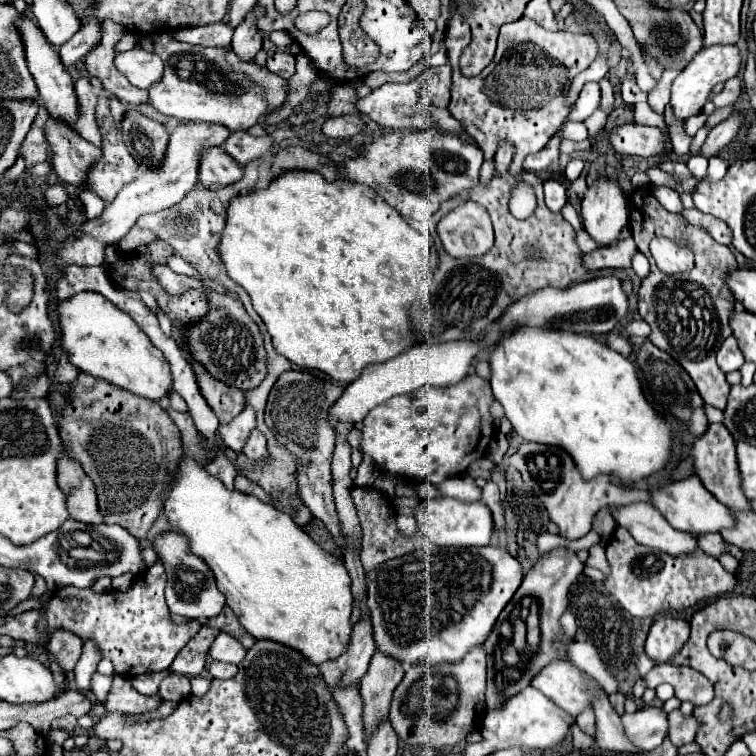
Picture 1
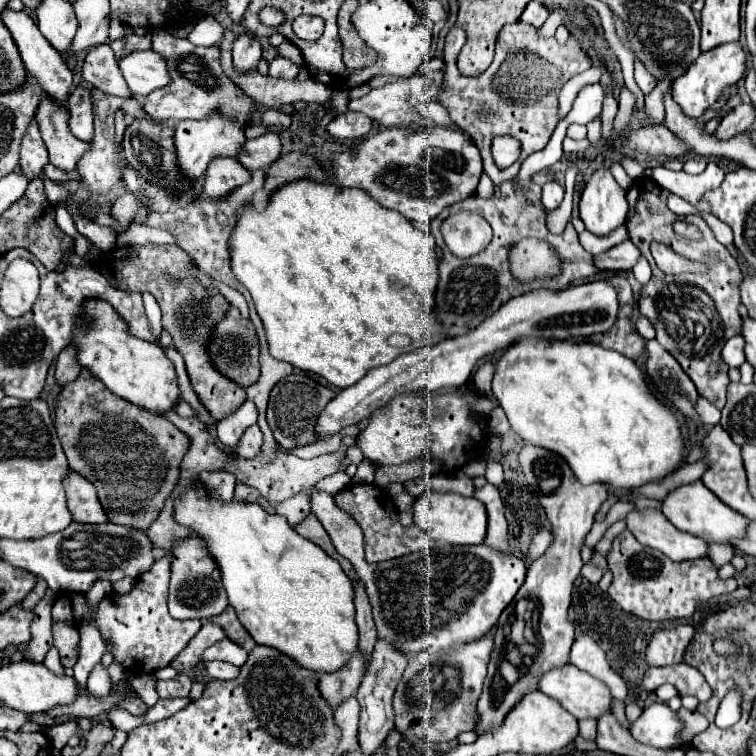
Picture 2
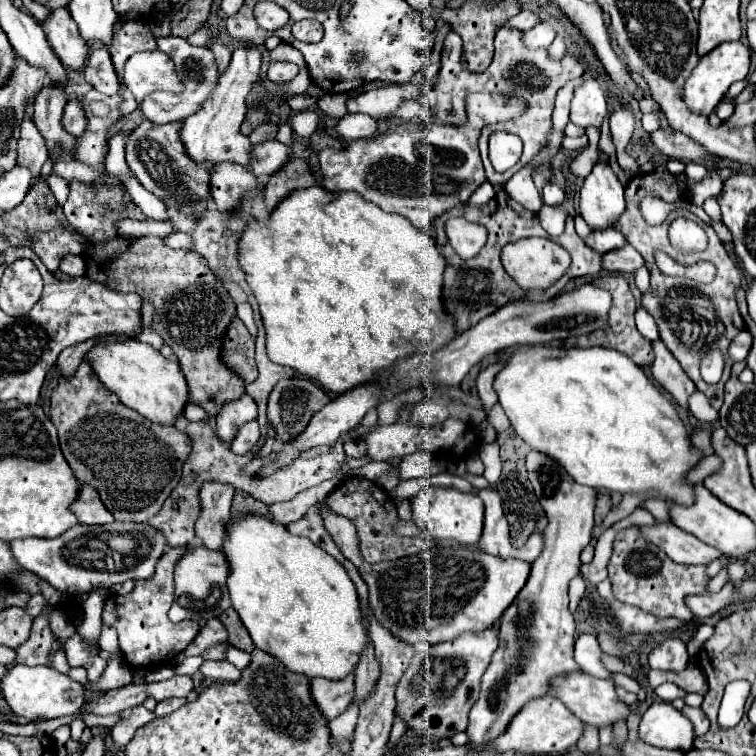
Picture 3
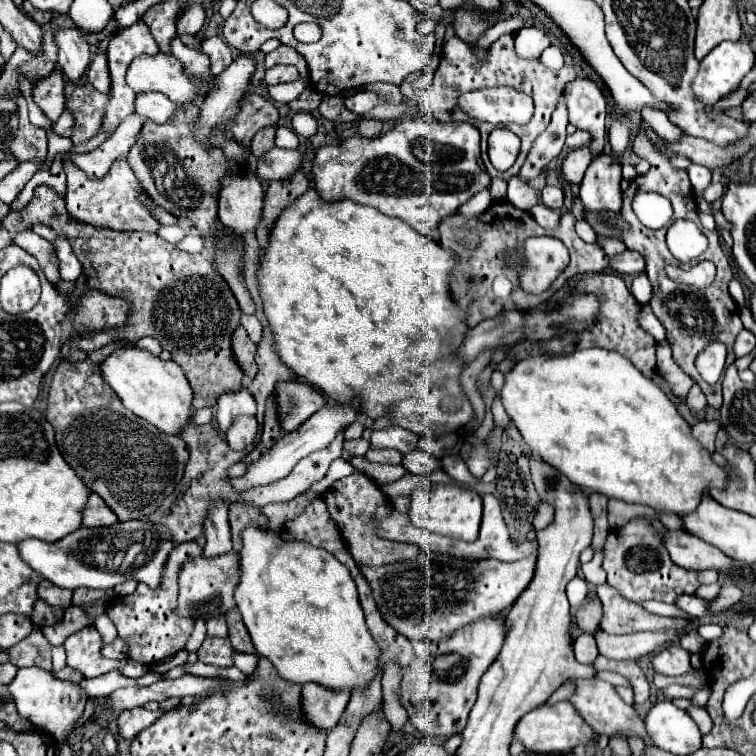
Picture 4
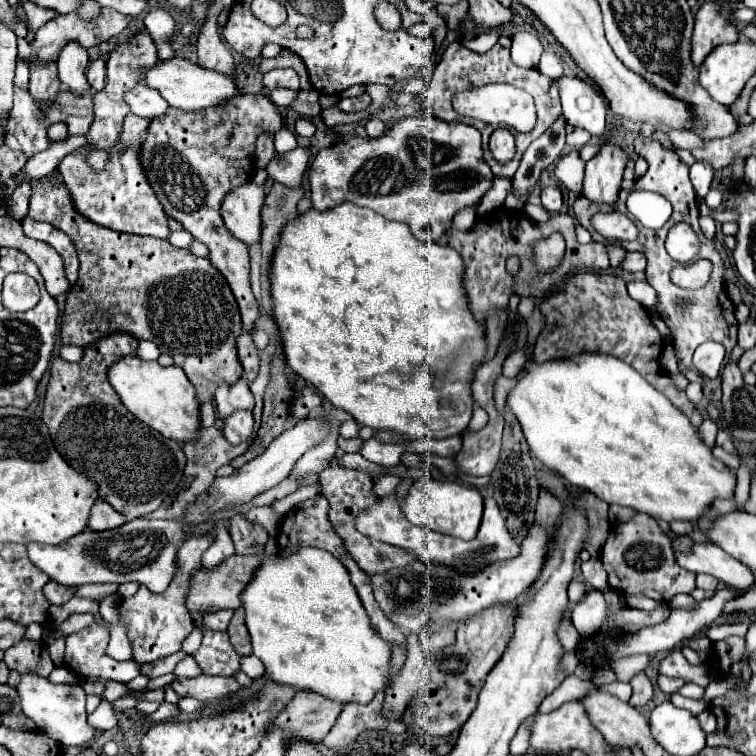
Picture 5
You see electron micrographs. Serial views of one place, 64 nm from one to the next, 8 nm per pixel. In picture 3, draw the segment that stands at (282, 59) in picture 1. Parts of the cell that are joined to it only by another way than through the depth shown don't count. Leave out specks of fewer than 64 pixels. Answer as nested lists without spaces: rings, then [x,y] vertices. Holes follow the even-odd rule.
[[[272,62],[268,68],[268,80],[270,82],[288,82],[298,74],[298,66],[290,62]]]

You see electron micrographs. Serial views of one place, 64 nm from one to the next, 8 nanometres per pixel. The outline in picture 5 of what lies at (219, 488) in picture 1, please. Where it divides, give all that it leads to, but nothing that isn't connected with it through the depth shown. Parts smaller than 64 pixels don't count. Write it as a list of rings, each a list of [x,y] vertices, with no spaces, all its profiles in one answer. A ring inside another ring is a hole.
[[[300,548],[300,552],[294,552],[288,560],[280,560],[280,556],[264,558],[262,552],[256,556],[262,558],[262,566],[240,596],[246,610],[252,650],[254,656],[264,662],[266,674],[278,684],[314,692],[340,704],[370,704],[378,692],[386,690],[392,670],[392,648],[372,628],[370,618],[348,580],[346,568],[330,552],[318,548]]]

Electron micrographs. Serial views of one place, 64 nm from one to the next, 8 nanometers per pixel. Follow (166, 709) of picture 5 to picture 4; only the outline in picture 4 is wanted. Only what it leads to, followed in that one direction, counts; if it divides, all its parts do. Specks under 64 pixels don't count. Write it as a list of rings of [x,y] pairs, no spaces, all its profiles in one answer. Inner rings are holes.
[[[132,708],[132,710],[124,710],[118,718],[118,732],[122,738],[132,740],[138,732],[142,732],[144,728],[148,728],[154,720],[158,720],[164,714],[164,710],[156,710],[150,712],[146,708]]]

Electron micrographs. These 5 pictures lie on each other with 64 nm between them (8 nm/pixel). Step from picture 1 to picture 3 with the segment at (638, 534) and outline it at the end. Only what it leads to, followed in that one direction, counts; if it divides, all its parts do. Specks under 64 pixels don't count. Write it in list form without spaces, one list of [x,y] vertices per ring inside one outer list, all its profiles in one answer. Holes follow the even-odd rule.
[[[656,522],[656,526],[642,526],[646,540],[652,540],[656,546],[660,546],[670,560],[684,566],[708,566],[710,562],[718,560],[722,554],[698,540],[696,536],[680,530],[672,522]]]

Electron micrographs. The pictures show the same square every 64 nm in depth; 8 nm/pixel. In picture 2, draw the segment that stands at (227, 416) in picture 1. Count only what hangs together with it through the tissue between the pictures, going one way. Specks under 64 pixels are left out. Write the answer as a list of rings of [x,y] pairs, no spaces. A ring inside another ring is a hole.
[[[146,244],[146,246],[115,247],[111,254],[117,256],[110,255],[110,258],[103,258],[102,254],[92,266],[112,287],[126,292],[150,292],[158,300],[162,310],[162,328],[172,336],[174,348],[182,354],[188,378],[192,382],[198,400],[216,420],[222,420],[224,416],[232,414],[236,406],[240,406],[246,400],[246,392],[236,382],[226,380],[212,366],[208,356],[208,340],[212,336],[212,330],[230,310],[230,302],[216,288],[208,288],[198,278],[190,276],[188,270],[196,268],[196,264],[178,246]]]

